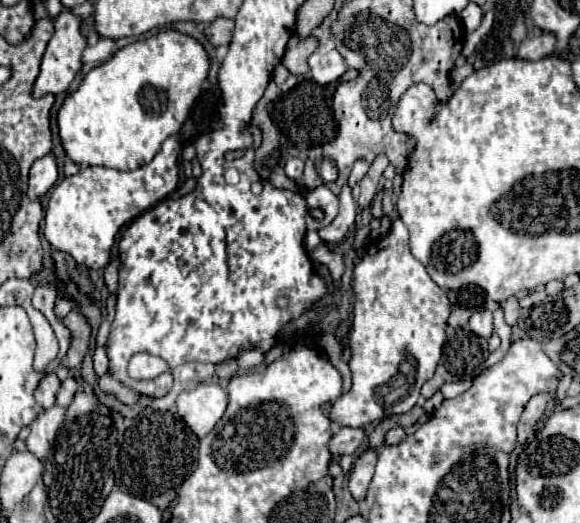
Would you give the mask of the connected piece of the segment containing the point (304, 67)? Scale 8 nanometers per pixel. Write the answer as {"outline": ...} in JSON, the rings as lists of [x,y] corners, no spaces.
{"outline":[[[293,35],[287,43],[287,49],[285,49],[285,55],[283,55],[281,63],[291,71],[291,75],[303,77],[309,71],[307,59],[315,49],[317,49],[317,39],[315,37],[299,41],[299,37]]]}

